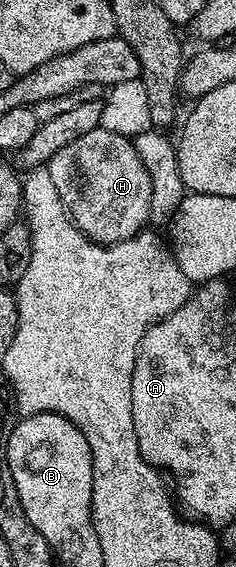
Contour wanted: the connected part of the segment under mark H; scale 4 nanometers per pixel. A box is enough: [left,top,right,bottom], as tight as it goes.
[45,127,152,244]

